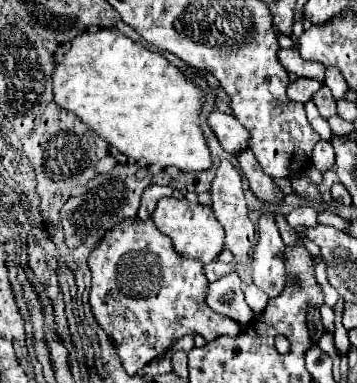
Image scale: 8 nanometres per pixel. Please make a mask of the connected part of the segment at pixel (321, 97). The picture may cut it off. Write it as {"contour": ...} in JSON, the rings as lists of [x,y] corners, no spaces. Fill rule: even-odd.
{"contour":[[[321,87],[321,91],[317,91],[313,95],[313,103],[317,105],[321,117],[325,117],[325,119],[329,119],[331,115],[337,113],[335,111],[335,99],[333,99],[333,95],[331,95],[331,91],[327,87]]]}

